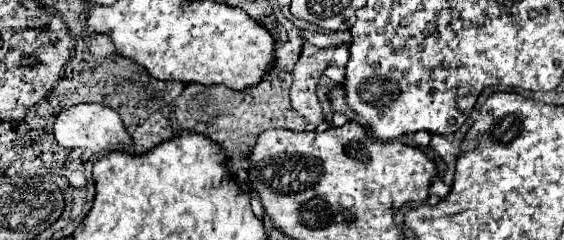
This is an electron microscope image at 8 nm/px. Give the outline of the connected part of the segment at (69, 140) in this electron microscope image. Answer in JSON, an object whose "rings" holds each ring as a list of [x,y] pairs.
{"rings":[[[79,104],[79,106],[63,110],[55,120],[53,132],[61,146],[81,148],[85,162],[91,160],[93,156],[99,156],[99,154],[105,154],[111,150],[131,148],[131,136],[127,134],[121,116],[103,104]]]}

